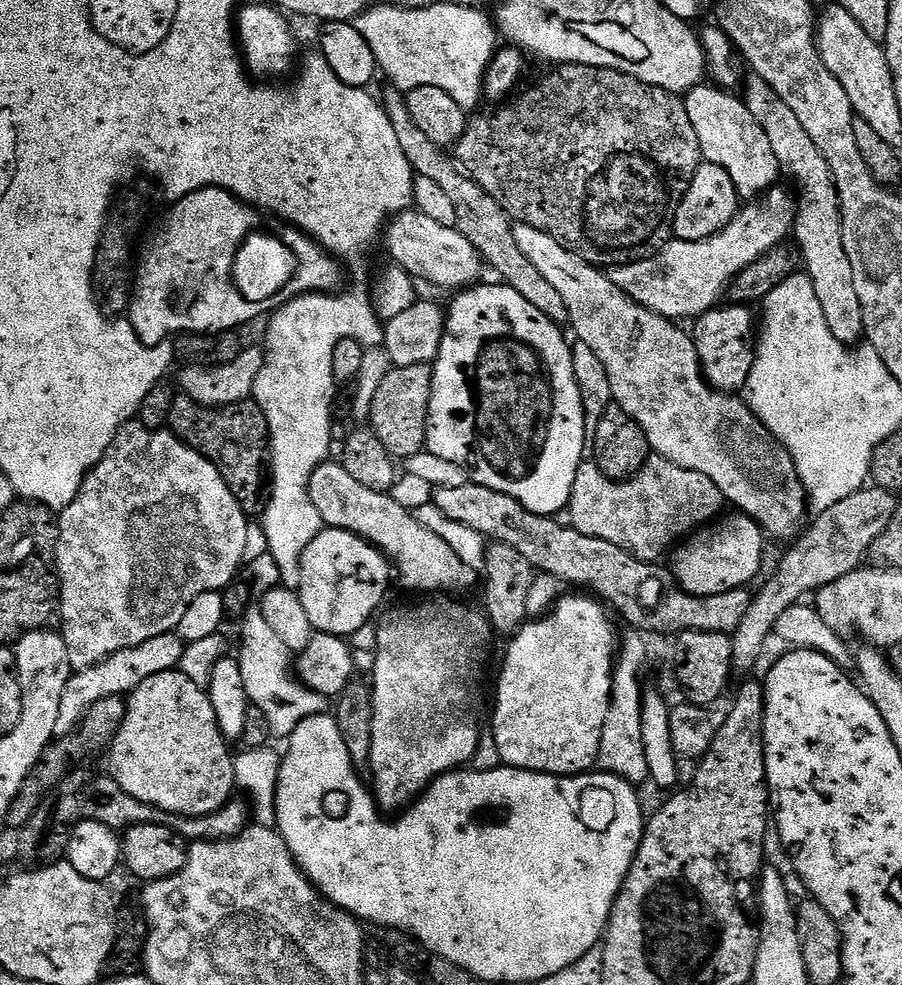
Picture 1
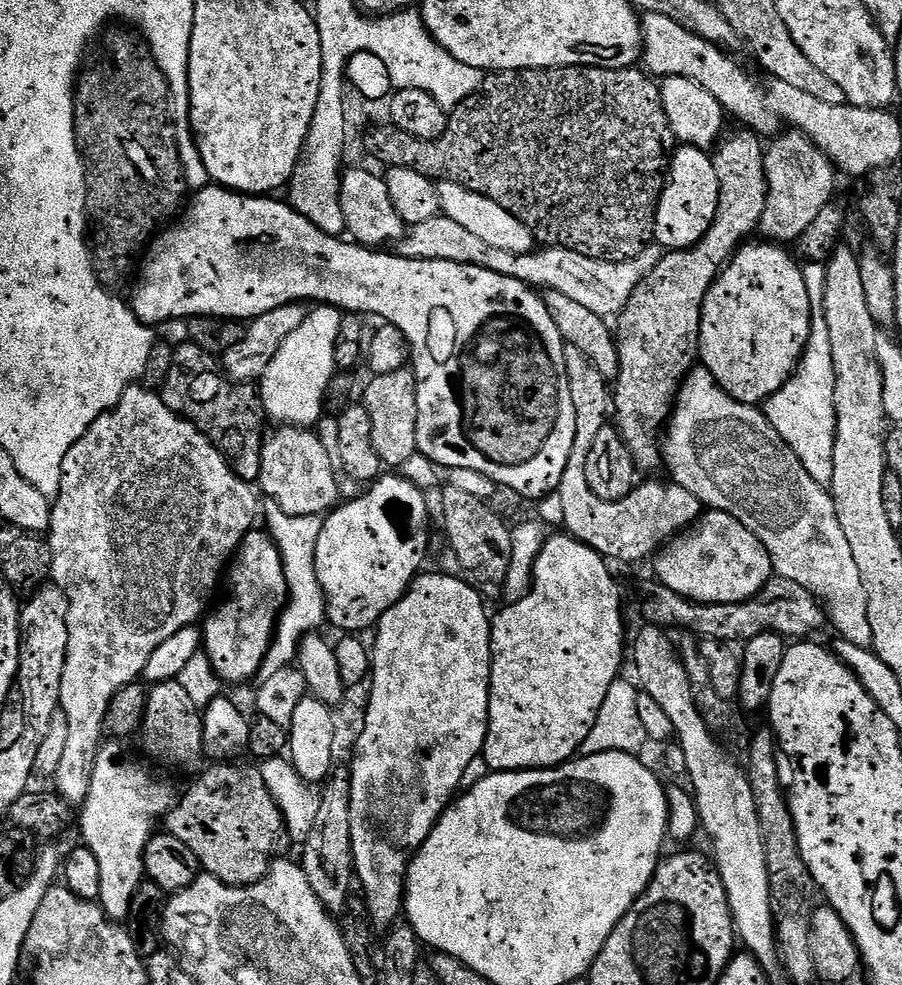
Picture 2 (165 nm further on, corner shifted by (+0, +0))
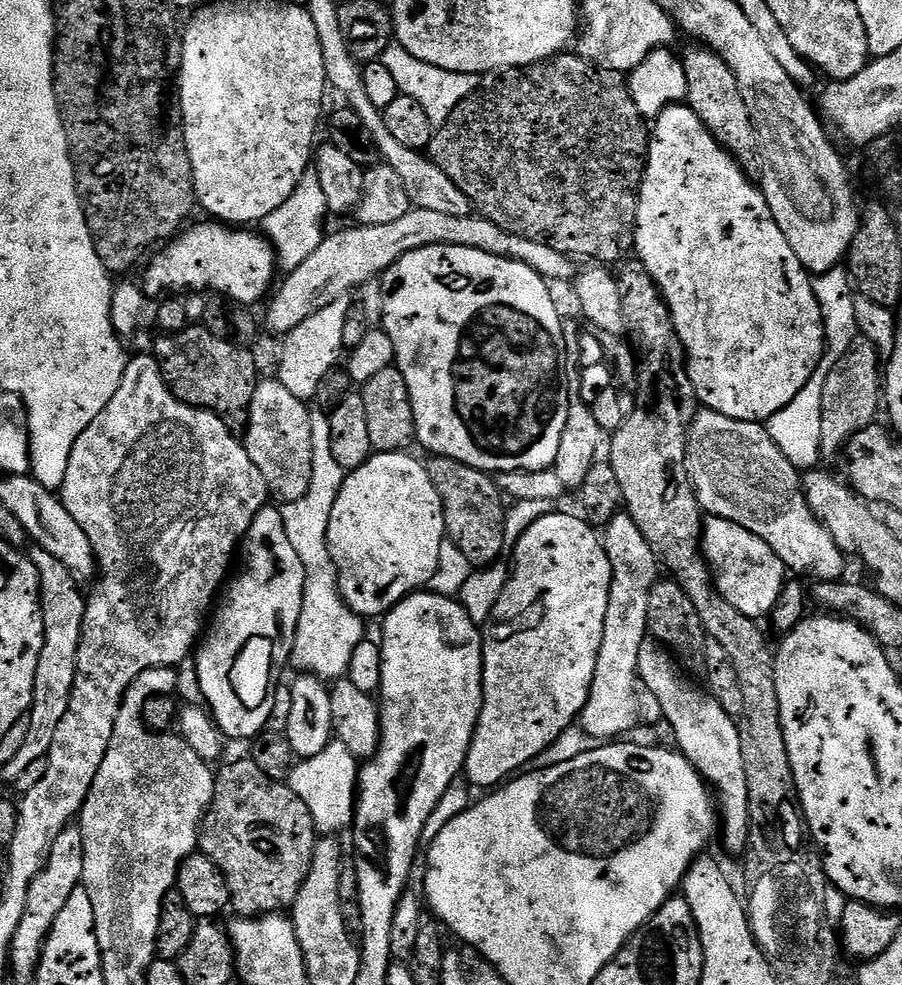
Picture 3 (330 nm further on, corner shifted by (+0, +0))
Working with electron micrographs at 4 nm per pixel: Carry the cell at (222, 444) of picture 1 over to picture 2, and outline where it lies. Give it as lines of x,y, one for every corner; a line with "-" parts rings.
184,342
175,349
162,395
171,412
190,421
224,455
238,478
259,481
266,439
266,413
256,384
240,384
228,379
222,371
221,361
213,353
202,350
197,344

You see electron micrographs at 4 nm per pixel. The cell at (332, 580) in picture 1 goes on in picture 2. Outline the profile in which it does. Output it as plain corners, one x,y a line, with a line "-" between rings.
384,474
380,479
371,485
369,492
361,494
357,500
341,503
339,506
331,509
323,517
324,525
322,526
322,534
318,534
318,546
316,547
316,573
318,574
318,582
324,591
324,602
326,605
326,620
329,625
333,624
339,631
344,634
364,634
364,631
371,629
379,624
380,619
386,614
386,610
390,610
390,606
394,606
404,596
412,581
421,575
422,569
425,567
424,559
428,556
428,500
424,497
424,492
412,480
400,476
404,474

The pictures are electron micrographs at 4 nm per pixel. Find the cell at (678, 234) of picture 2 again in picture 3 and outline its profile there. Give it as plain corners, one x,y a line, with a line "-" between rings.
687,103
672,104
661,110
650,128
648,141
648,158
644,166
644,180
640,183
640,201
636,211
636,243
635,255
650,278
656,283
656,288
664,297
674,330
684,347
684,355
690,374
690,382
696,391
696,399
709,412
726,414
726,418
735,420
755,420
767,422
771,416
778,414
810,382
818,362
823,358
825,350
825,320
822,301
812,289
813,277
798,262
798,254
790,250
790,242
786,242
786,234
778,230
778,222
774,222
774,214
770,214
768,203
763,192
755,183
748,181
743,172
741,161
737,160
716,141
706,130
706,126
694,114

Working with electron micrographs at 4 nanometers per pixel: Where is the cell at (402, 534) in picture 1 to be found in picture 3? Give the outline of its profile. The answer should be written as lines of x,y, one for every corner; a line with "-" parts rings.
272,378
272,380
261,379
257,383
256,389
254,390
254,398
252,399
252,405
248,411
248,423
246,425
246,431
242,436
242,443
244,449
250,454
250,462
254,462
254,466
258,466
258,470
262,470
262,478
266,478
266,486
268,487
269,493
273,497
276,496
283,502
285,505
292,506
297,502
303,501
300,500
308,491
312,488
312,416
308,413
309,405
305,401
294,398
294,394
290,394
290,390
286,390
286,386
280,384
279,379

